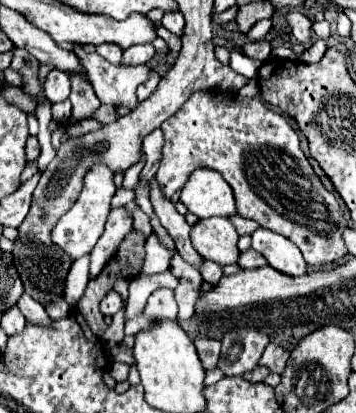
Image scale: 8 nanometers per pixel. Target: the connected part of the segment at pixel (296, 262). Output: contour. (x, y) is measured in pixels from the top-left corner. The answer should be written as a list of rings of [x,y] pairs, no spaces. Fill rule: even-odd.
[[[257,229],[251,235],[251,247],[261,253],[269,267],[285,273],[285,275],[305,275],[307,273],[307,263],[301,259],[301,251],[289,239],[283,235],[277,235],[273,231]]]

